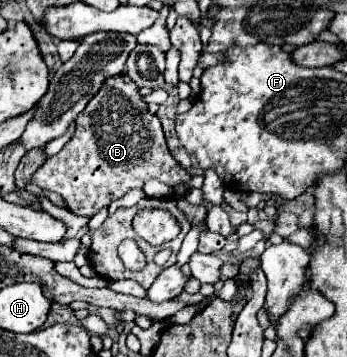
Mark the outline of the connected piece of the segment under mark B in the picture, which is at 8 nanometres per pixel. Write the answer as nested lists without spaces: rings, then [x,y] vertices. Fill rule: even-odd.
[[[114,75],[106,79],[106,83],[102,83],[100,91],[90,99],[86,109],[78,115],[72,139],[62,147],[60,153],[48,157],[46,163],[32,175],[32,181],[38,187],[42,187],[44,191],[60,193],[68,201],[70,211],[84,217],[96,215],[100,209],[108,207],[116,199],[122,199],[132,189],[142,189],[146,179],[158,179],[168,187],[176,189],[178,185],[188,183],[190,175],[170,155],[160,119],[148,111],[148,103],[142,101],[138,87],[126,75]]]

